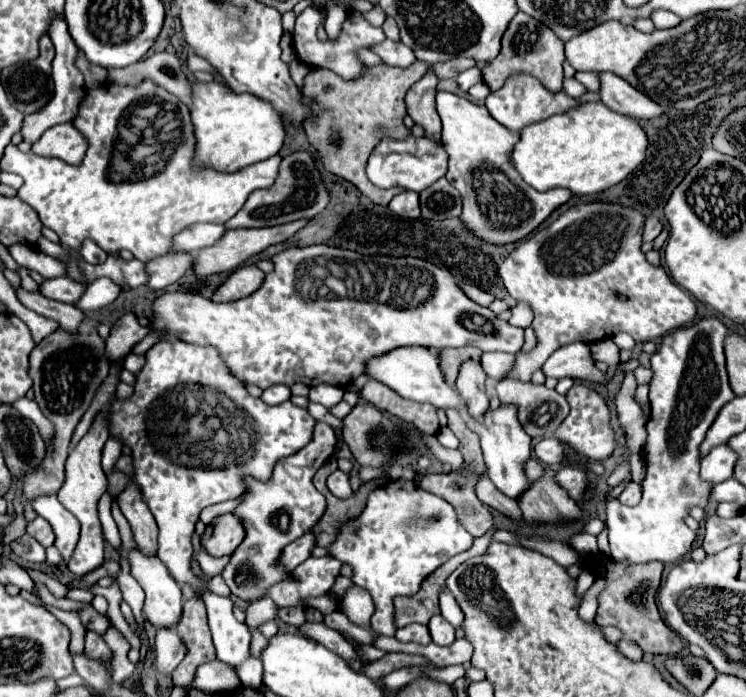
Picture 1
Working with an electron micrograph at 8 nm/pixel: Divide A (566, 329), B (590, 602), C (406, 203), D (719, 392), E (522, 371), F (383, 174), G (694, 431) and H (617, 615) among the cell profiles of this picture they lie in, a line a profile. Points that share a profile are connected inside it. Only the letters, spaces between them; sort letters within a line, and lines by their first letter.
A E
B
C
D G
F
H

